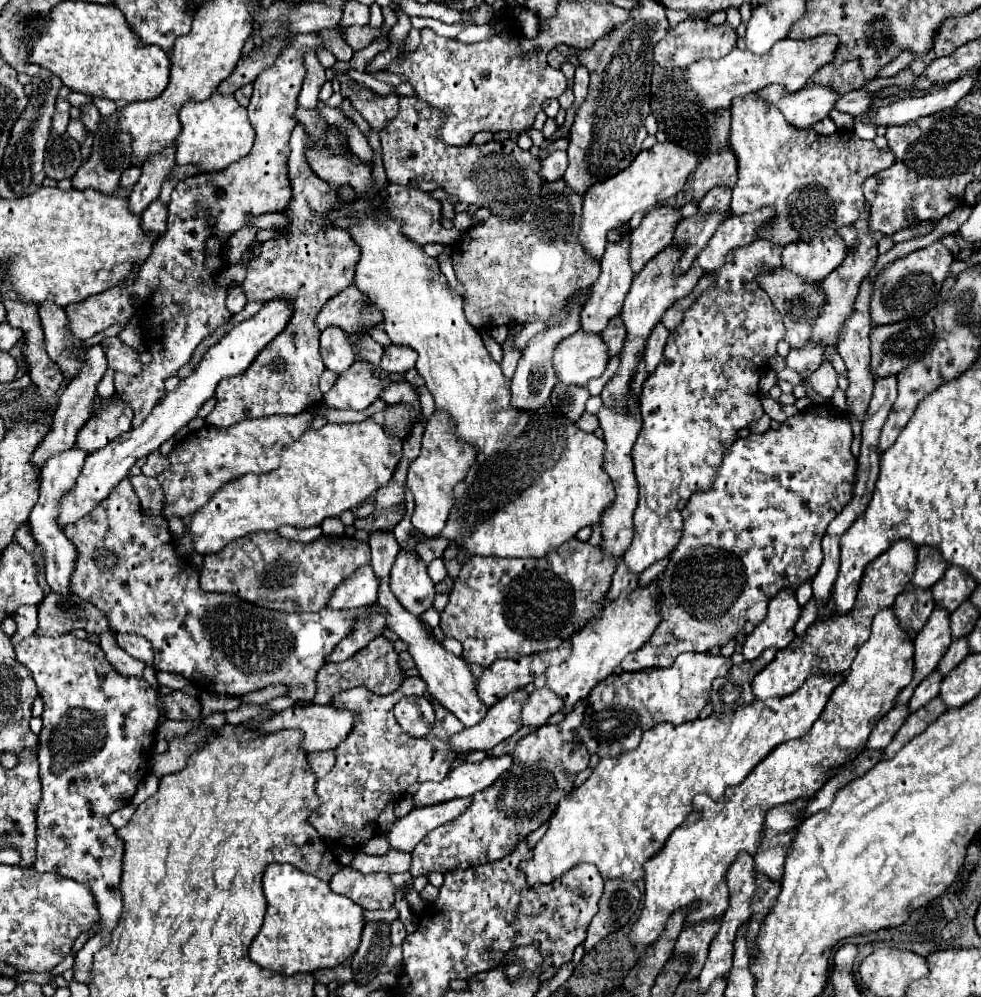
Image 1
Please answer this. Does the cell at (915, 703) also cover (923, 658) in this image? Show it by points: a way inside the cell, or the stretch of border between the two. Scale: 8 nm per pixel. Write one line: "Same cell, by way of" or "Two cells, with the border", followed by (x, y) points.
Two cells, with the border (908, 704), (910, 698), (912, 697), (912, 694), (914, 693), (914, 690), (934, 670), (937, 669)

